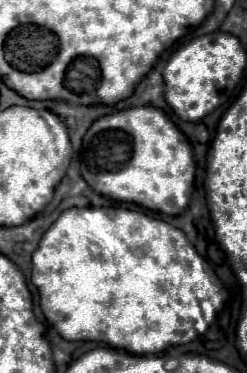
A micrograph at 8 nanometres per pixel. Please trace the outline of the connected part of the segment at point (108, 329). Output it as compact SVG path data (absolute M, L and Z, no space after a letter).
M121 207L65 210L43 234L33 252L31 282L39 288L45 318L65 340L103 340L131 354L155 354L169 344L195 340L210 327L215 312L218 314L231 297L209 262L187 240L185 232L161 219Z

